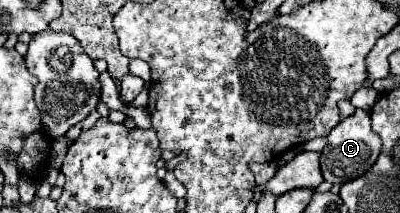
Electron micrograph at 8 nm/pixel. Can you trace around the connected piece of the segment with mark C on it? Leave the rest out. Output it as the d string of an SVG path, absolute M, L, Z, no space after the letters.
M357 109L351 117L345 117L337 127L331 129L327 139L329 143L321 151L321 171L323 171L323 179L329 183L343 185L347 181L353 181L365 175L381 153L381 139L379 135L373 133L371 113L365 109Z

